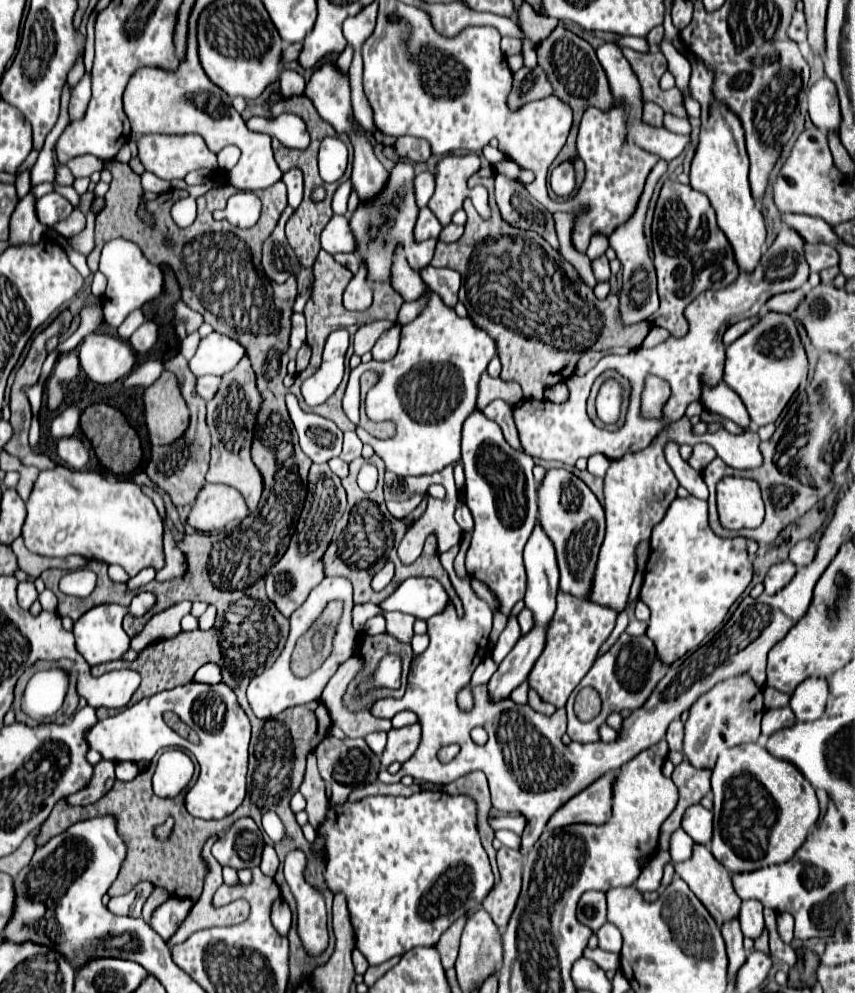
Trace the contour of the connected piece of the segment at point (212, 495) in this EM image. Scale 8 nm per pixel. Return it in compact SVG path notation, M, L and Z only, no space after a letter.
M206 484L192 506L188 524L198 532L212 532L222 530L232 520L244 520L248 514L246 500L238 490L224 484Z

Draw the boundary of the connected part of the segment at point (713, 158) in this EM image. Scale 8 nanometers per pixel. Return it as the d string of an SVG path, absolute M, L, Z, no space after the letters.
M692 60L692 78L688 84L688 92L694 100L702 104L700 144L692 160L690 184L694 190L710 198L712 208L716 210L716 216L718 216L718 226L722 228L728 242L732 244L734 258L740 272L756 270L766 246L766 224L764 224L762 212L758 210L750 194L748 154L744 148L742 124L726 106L716 104L712 96L712 72L700 60Z

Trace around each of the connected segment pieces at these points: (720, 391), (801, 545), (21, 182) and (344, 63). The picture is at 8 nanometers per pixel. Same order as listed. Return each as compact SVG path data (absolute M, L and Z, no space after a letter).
M724 380L718 382L718 386L706 386L706 390L702 390L700 404L704 406L704 410L728 418L736 424L750 424L744 402L734 390L730 390L730 386L724 384Z
M802 540L798 542L792 550L790 550L790 560L800 568L800 566L808 566L810 562L814 562L814 554L816 554L816 542L812 540Z
M26 168L26 170L20 172L18 178L16 178L16 190L18 196L24 198L24 196L30 192L30 188L32 188L32 184L30 184L30 168Z
M348 46L348 48L346 48L346 50L344 50L344 52L342 52L334 62L336 62L336 66L338 66L340 70L346 72L346 70L350 68L350 64L352 64L352 58L354 58L354 48Z

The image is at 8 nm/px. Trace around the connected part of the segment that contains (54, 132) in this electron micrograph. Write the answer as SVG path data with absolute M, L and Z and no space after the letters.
M66 82L62 89L60 114L54 128L46 136L44 148L38 154L36 164L32 166L32 184L42 184L42 182L54 182L56 180L56 158L54 158L54 148L56 141L69 124L68 104L70 100L70 88Z

